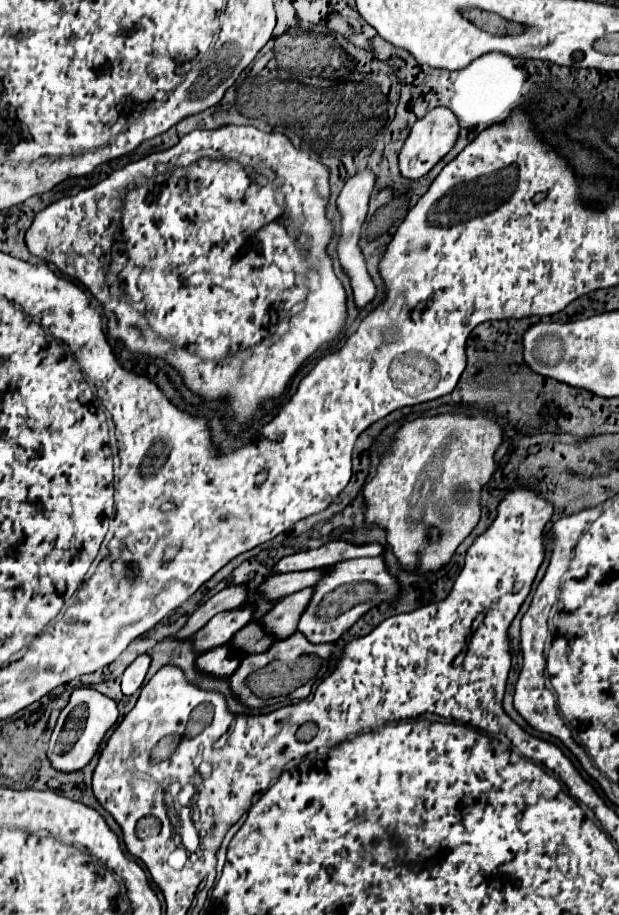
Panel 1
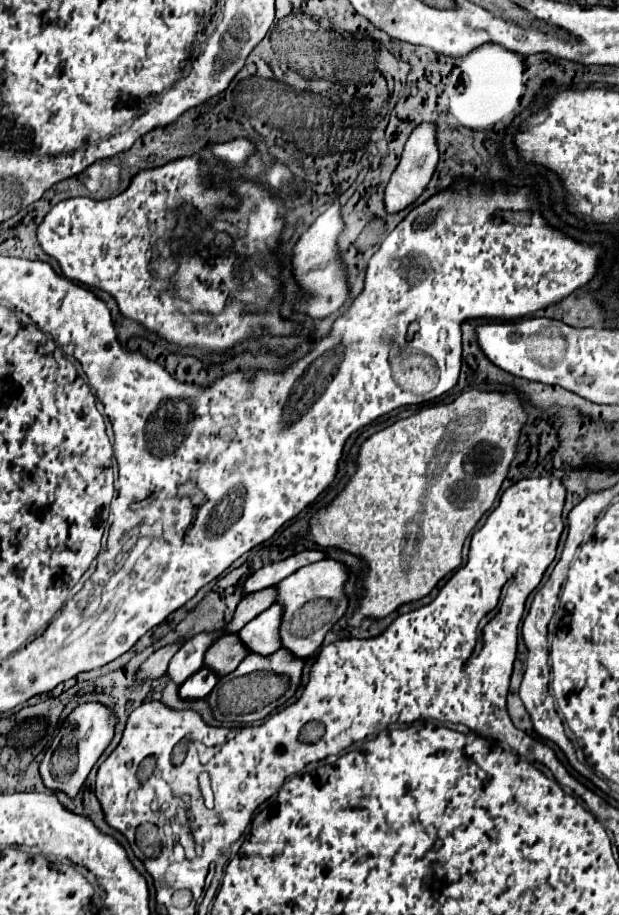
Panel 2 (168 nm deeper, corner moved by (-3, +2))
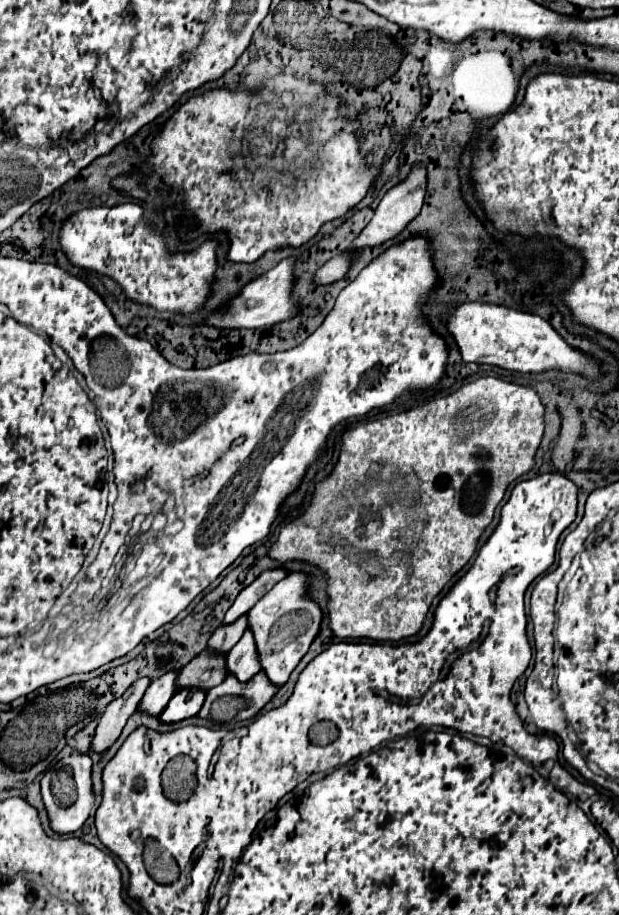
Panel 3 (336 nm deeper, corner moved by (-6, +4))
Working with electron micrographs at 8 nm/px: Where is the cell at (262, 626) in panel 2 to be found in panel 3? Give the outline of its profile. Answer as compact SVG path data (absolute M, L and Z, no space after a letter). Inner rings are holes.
M247 630L243 638L229 650L227 654L227 672L233 674L239 682L251 680L261 668L259 668L259 658L255 650L255 640L253 634Z

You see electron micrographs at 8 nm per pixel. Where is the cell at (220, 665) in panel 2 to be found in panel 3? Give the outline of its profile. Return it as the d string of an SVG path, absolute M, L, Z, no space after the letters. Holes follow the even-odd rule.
M203 650L179 672L177 690L201 688L207 692L209 688L221 684L225 676L227 676L225 656L217 656L217 654L211 654L209 650Z

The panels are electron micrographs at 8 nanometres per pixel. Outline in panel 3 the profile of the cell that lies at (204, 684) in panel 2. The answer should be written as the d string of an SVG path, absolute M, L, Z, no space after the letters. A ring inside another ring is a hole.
M185 688L181 692L177 692L165 712L161 712L159 720L163 720L165 724L173 724L173 722L181 722L181 720L187 720L191 716L195 716L201 706L203 706L203 700L205 700L205 692L199 690L199 688Z

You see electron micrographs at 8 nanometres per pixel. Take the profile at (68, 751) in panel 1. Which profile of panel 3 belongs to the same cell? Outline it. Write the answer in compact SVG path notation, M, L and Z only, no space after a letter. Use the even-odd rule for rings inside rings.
M73 754L59 760L57 766L45 772L45 778L41 780L41 794L51 830L57 834L77 832L89 818L91 808L95 804L93 782L91 782L91 758L87 754Z

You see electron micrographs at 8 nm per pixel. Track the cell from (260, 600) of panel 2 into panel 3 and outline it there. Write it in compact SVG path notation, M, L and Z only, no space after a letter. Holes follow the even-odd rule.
M241 616L237 622L233 622L229 626L219 626L213 632L213 636L209 638L207 648L215 654L227 654L239 642L245 628L247 628L247 616Z

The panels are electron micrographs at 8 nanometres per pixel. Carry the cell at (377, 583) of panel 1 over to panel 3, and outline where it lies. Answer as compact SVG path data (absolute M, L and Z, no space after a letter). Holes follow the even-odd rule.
M287 574L281 582L277 582L249 612L247 612L247 628L255 636L255 646L259 654L261 672L265 672L267 680L275 686L283 686L299 660L309 650L313 638L319 632L321 610L319 606L307 598L307 576L305 574Z

